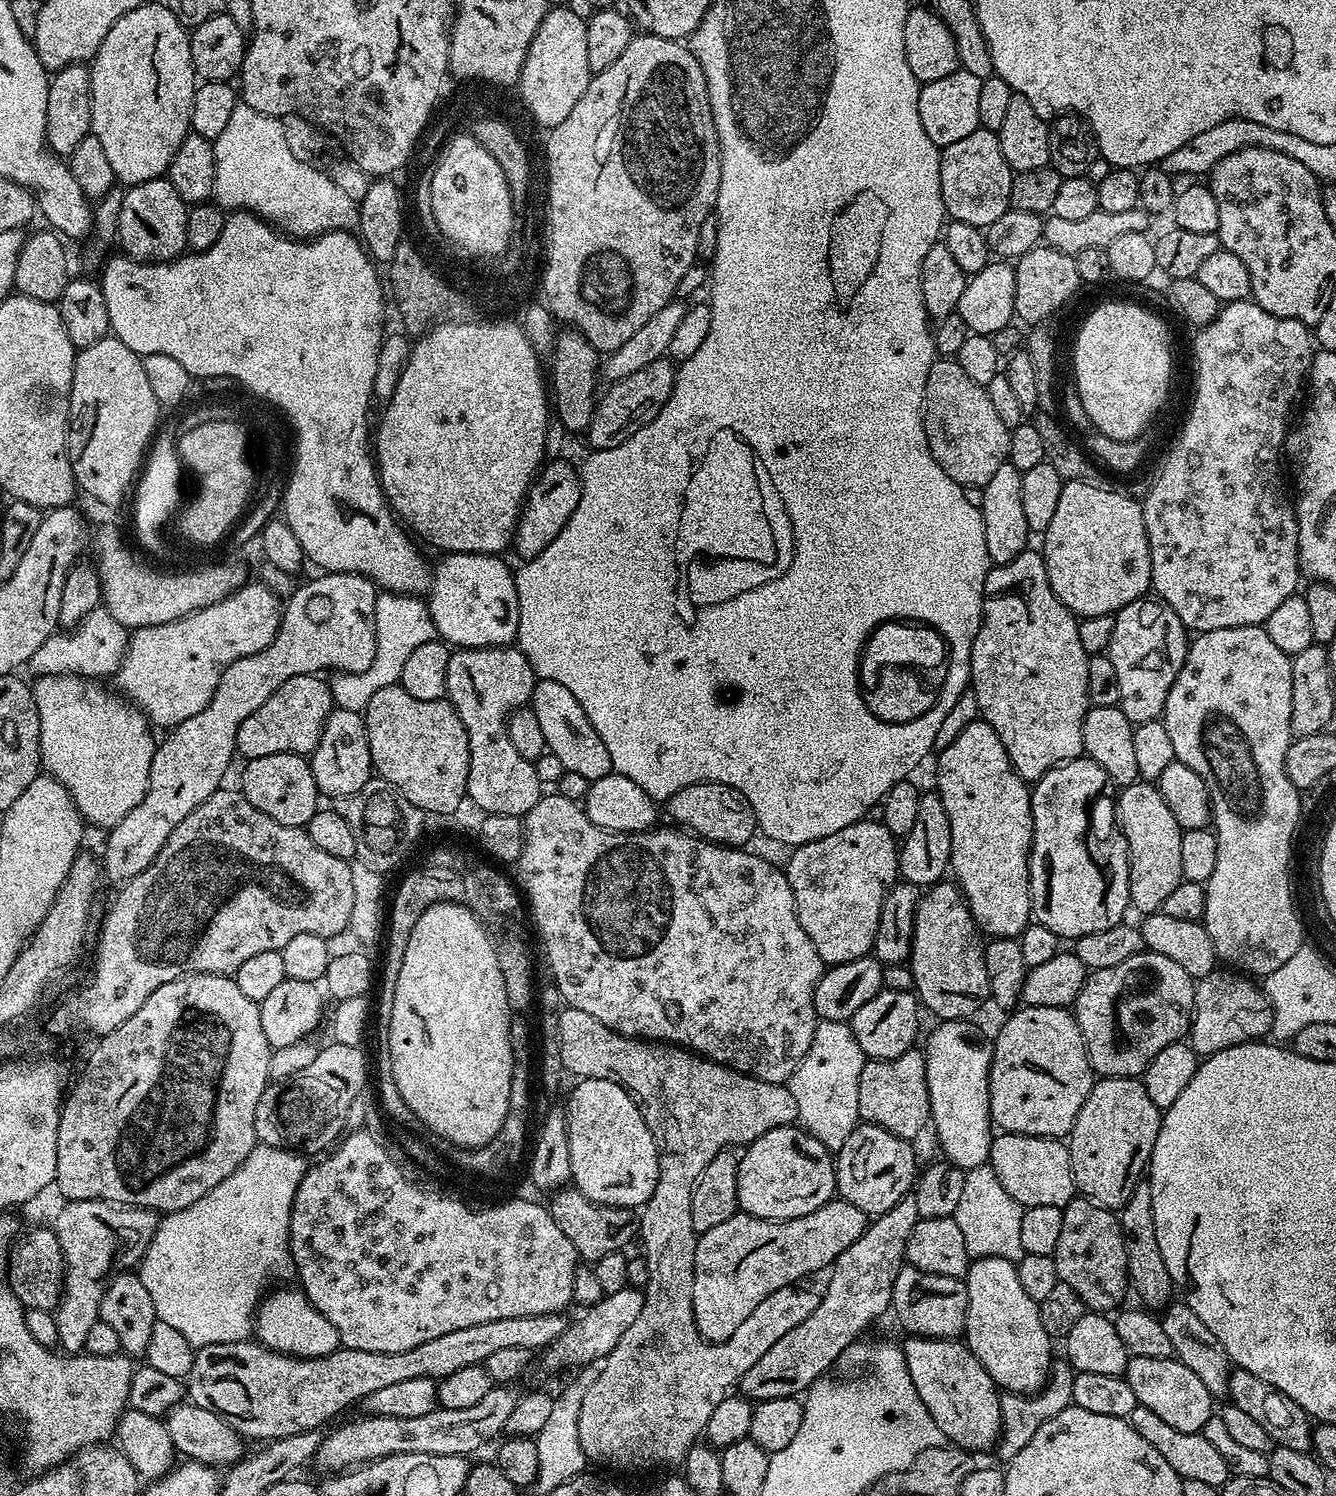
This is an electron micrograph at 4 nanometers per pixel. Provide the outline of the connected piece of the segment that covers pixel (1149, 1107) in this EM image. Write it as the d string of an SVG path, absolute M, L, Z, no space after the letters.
M1105 1076L1093 1083L1066 1143L1077 1189L1104 1208L1119 1210L1141 1183L1140 1171L1152 1159L1162 1109L1150 1102L1143 1083L1130 1076Z

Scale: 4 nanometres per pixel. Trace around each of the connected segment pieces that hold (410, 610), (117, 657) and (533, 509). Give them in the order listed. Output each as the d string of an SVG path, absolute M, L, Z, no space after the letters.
M381 591L374 602L374 630L376 631L376 663L374 682L376 688L385 688L397 683L406 658L422 642L437 639L436 627L430 618L427 603L419 595L402 592Z
M101 606L91 611L72 629L57 631L40 644L30 658L28 668L36 676L72 675L104 680L106 676L113 677L124 661L129 635L128 629L110 615L107 607Z
M562 458L551 460L549 459L541 467L533 481L521 509L520 520L516 524L512 548L522 560L536 557L561 533L581 498L579 469L570 461Z

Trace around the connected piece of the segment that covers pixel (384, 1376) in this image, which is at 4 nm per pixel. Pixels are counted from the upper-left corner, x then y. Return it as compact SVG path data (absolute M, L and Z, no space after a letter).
M551 1312L478 1322L478 1326L466 1326L463 1330L453 1330L451 1334L441 1334L431 1342L422 1342L422 1346L414 1346L414 1350L401 1352L371 1352L341 1346L325 1356L297 1358L285 1356L283 1352L273 1352L271 1348L265 1348L252 1338L211 1344L195 1349L196 1357L186 1377L186 1396L191 1403L202 1406L202 1410L210 1410L222 1417L245 1441L281 1440L294 1434L323 1429L323 1424L334 1419L343 1408L348 1408L351 1404L359 1405L366 1394L374 1394L374 1390L382 1390L385 1386L402 1382L406 1378L430 1378L439 1382L445 1376L454 1374L454 1370L466 1370L466 1366L475 1364L484 1365L490 1354L509 1346L543 1350L563 1334L566 1327L564 1318L559 1312Z

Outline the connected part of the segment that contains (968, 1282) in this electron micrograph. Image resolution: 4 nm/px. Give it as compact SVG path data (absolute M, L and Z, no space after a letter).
M993 1256L973 1259L963 1281L968 1288L963 1343L982 1362L997 1389L1021 1394L1040 1391L1054 1363L1054 1340L1046 1334L1046 1326L1042 1326L1039 1303L1022 1290L1015 1263Z

